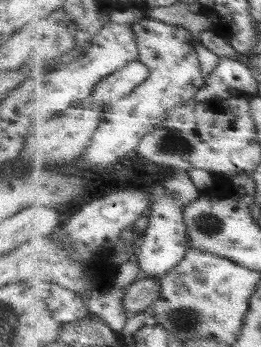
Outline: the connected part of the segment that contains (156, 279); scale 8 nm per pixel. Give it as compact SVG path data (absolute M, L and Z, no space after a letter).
M144 276L142 279L130 285L125 299L127 314L131 317L138 312L148 312L154 302L162 294L162 279L166 276Z

